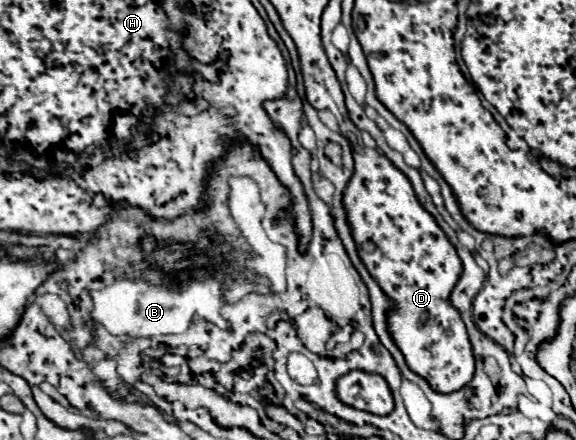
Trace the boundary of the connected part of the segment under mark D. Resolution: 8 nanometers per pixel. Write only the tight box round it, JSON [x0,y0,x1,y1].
[342,141,474,391]

